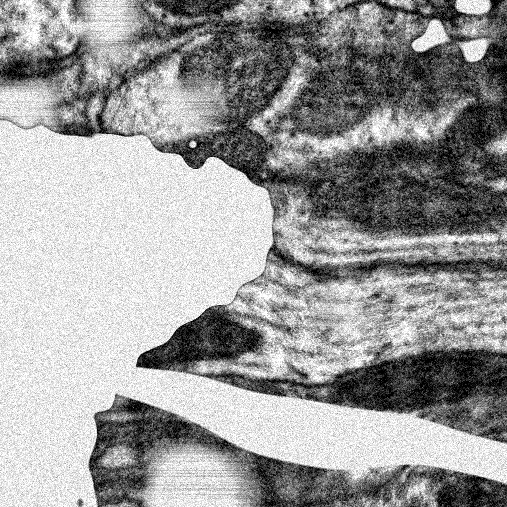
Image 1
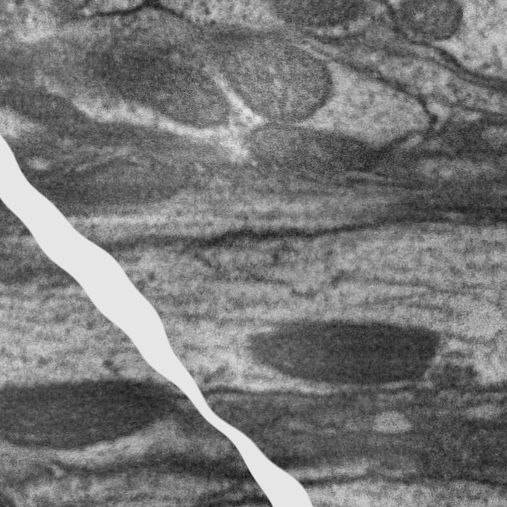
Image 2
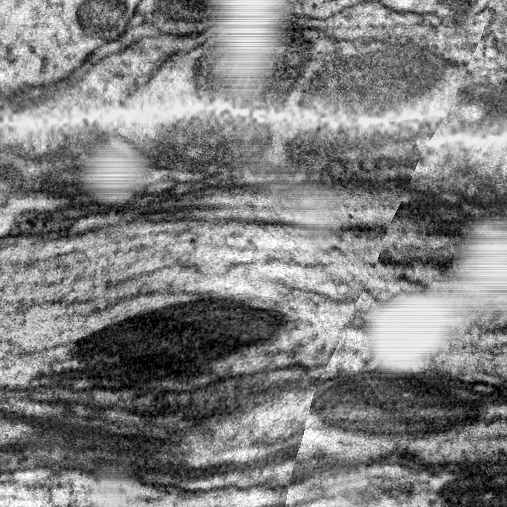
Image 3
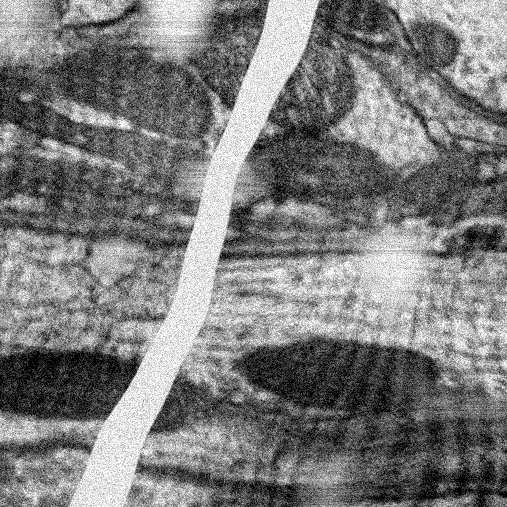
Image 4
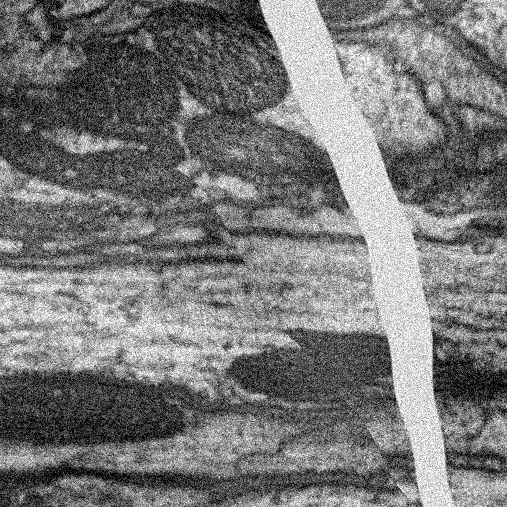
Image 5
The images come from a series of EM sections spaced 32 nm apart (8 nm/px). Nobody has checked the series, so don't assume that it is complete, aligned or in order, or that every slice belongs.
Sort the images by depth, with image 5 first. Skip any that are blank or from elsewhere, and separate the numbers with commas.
5, 4, 3, 2, 1

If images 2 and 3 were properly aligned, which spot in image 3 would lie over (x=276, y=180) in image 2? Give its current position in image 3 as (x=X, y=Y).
(x=243, y=177)

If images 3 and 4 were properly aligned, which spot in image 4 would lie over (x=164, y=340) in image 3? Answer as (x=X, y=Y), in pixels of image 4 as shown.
(x=347, y=377)

